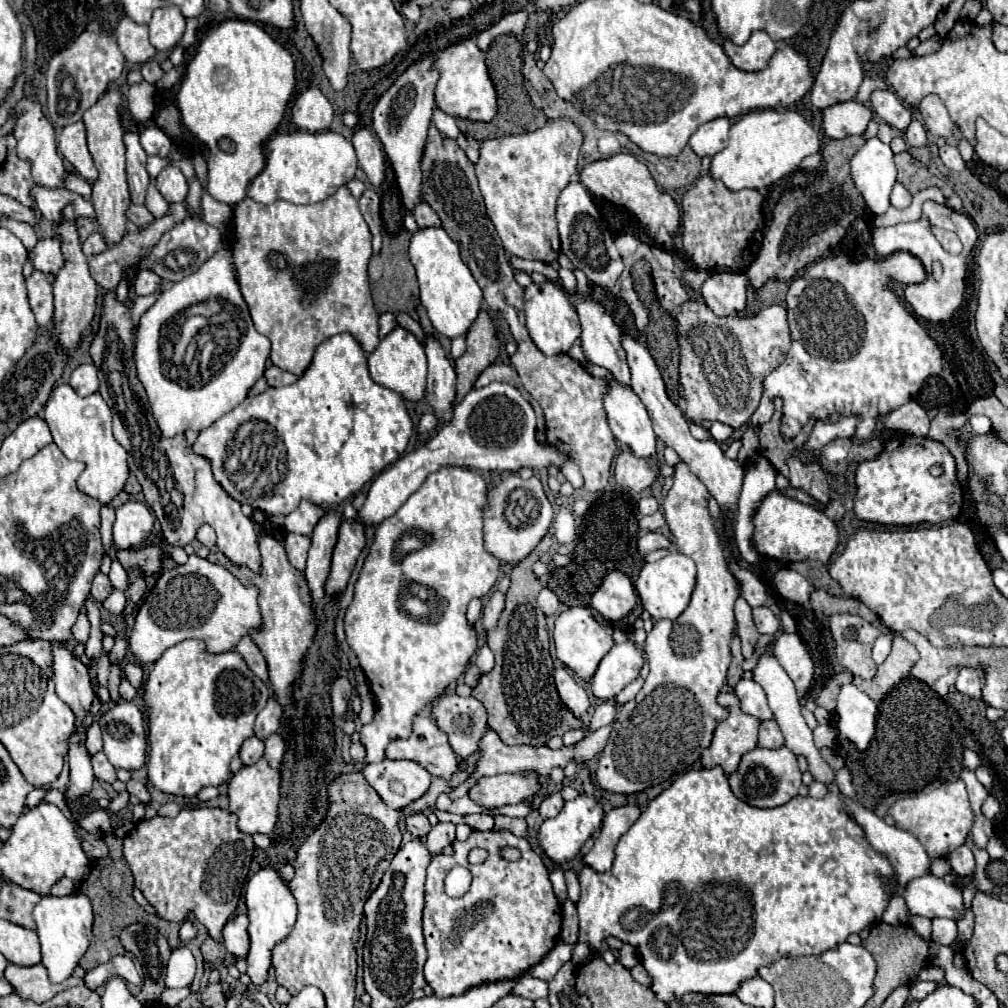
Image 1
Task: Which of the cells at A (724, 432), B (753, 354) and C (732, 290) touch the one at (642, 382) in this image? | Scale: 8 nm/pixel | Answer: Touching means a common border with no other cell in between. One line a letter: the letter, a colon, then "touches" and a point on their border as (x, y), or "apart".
A: touches (715, 440)
B: touches (683, 414)
C: apart

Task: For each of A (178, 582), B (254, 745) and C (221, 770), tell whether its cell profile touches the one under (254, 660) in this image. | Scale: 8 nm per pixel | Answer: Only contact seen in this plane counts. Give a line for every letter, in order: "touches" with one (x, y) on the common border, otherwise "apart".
A: touches (239, 640)
B: apart
C: touches (249, 667)

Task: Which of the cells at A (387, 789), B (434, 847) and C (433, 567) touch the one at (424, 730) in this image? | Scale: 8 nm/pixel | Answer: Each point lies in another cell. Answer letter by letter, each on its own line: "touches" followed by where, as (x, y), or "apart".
A: touches (410, 760)
B: apart
C: touches (403, 738)

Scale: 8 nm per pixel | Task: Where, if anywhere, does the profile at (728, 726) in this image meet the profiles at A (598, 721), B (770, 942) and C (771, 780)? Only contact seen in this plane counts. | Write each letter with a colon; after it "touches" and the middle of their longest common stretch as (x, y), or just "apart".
A: apart
B: touches (717, 766)
C: touches (739, 760)

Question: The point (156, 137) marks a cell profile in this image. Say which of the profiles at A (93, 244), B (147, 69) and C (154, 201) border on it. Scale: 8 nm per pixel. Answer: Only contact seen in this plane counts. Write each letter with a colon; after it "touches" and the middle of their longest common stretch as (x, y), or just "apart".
A: apart
B: apart
C: apart

